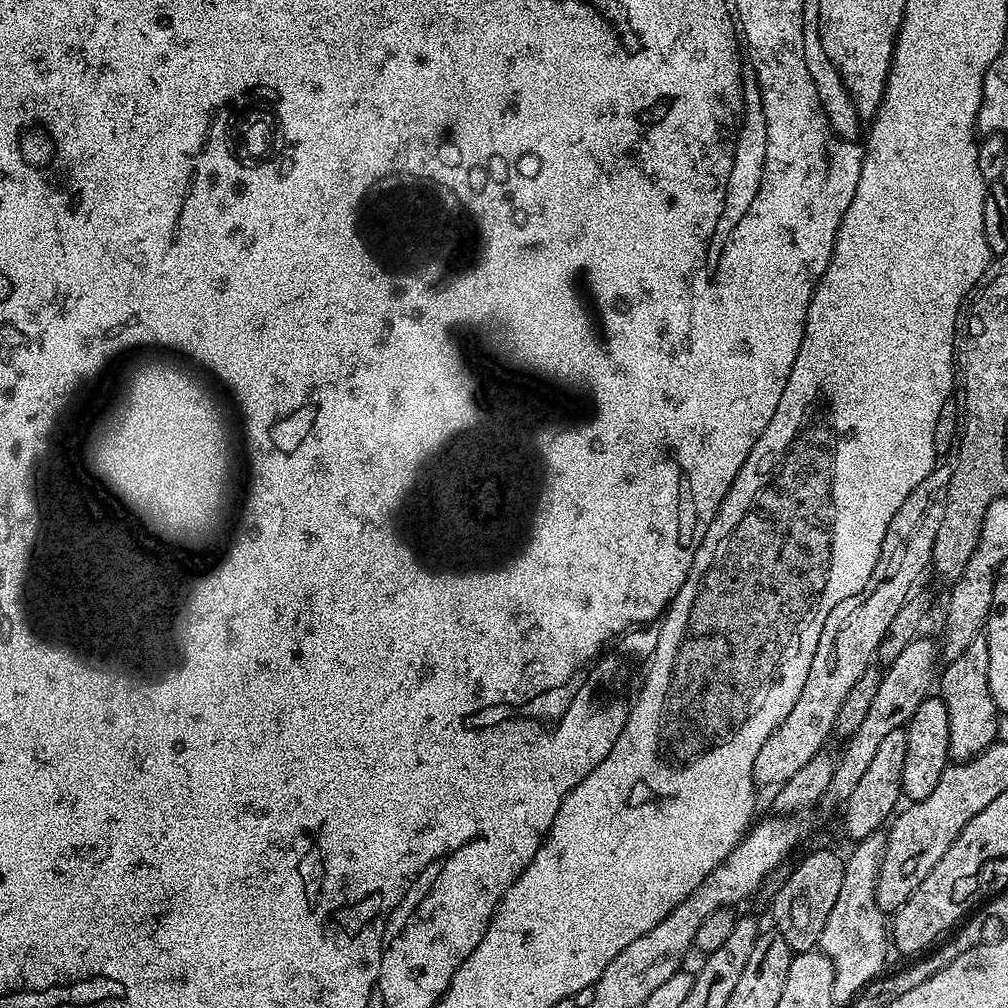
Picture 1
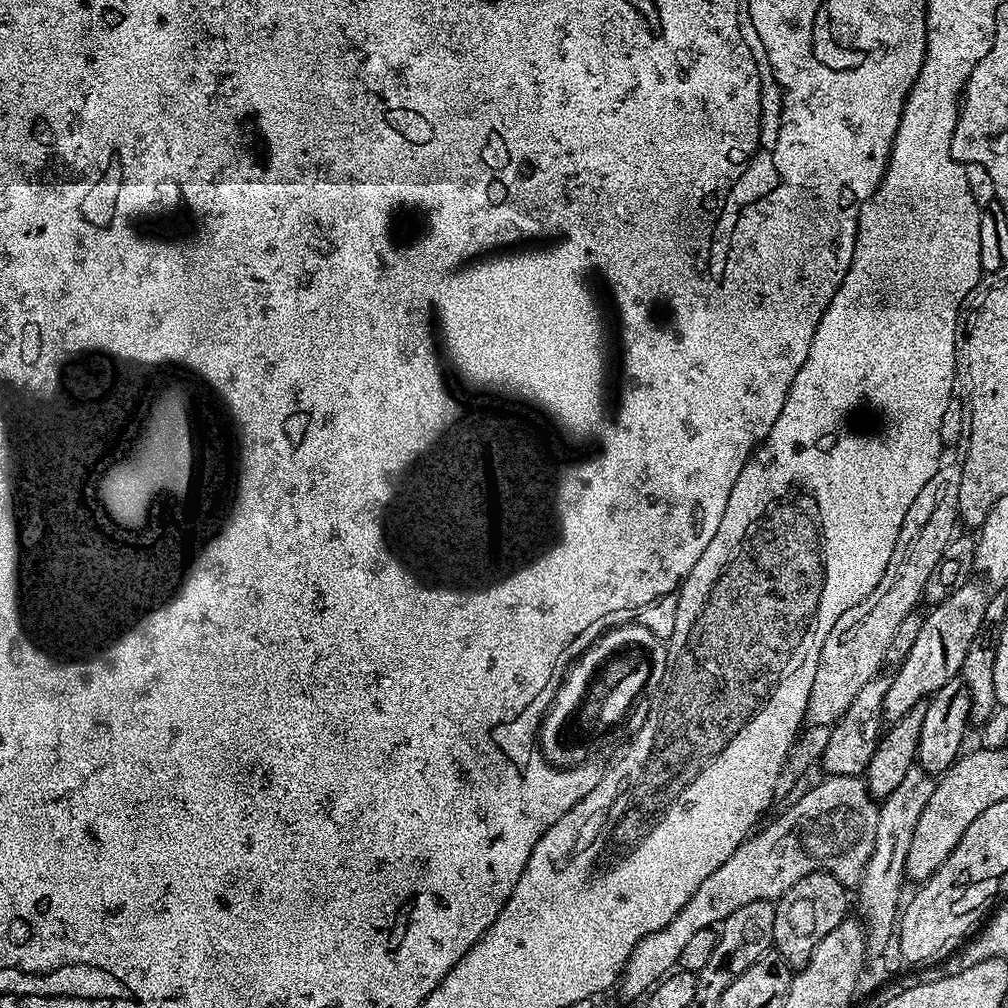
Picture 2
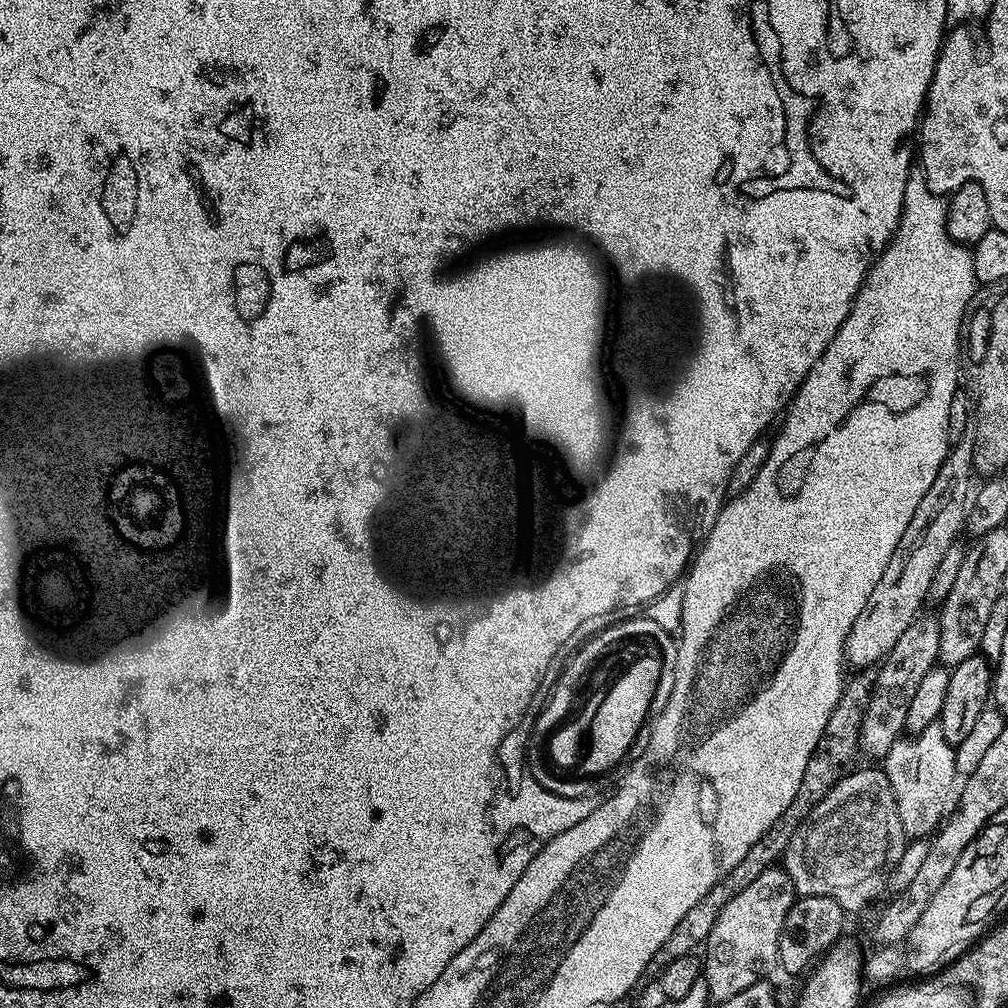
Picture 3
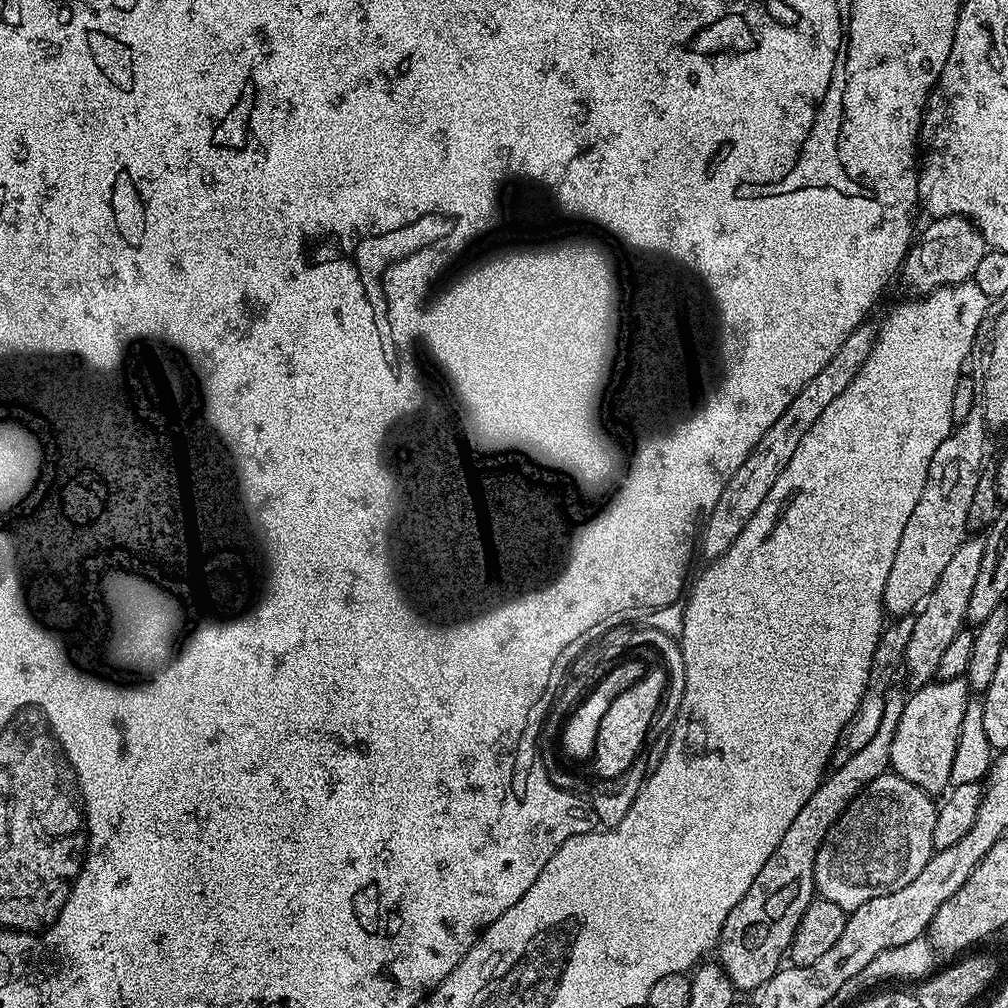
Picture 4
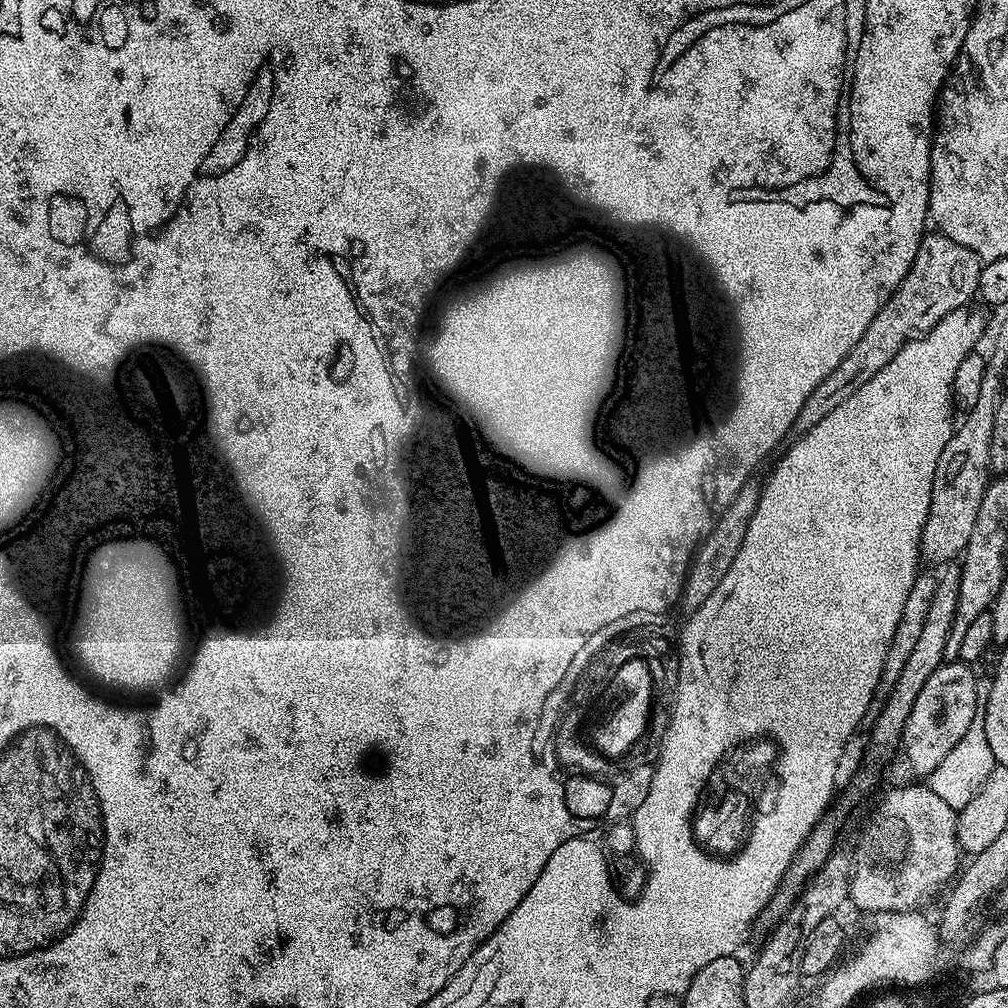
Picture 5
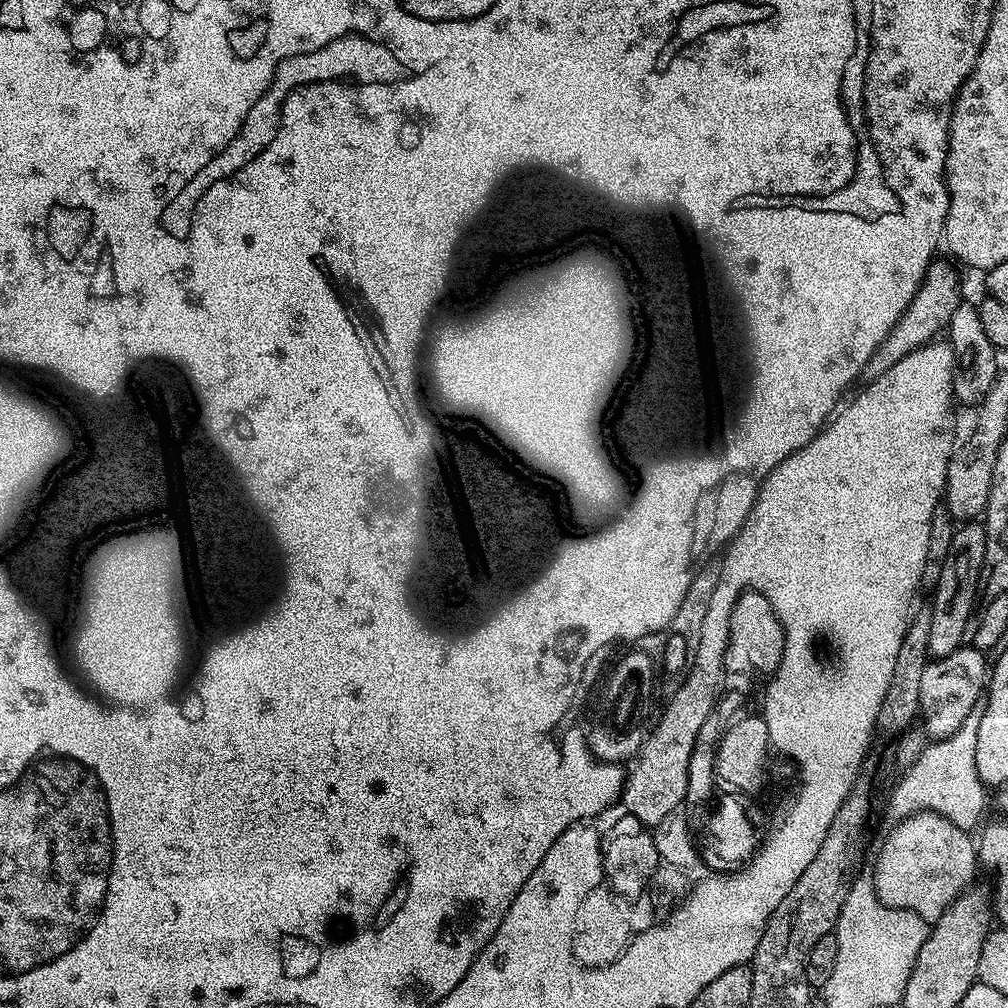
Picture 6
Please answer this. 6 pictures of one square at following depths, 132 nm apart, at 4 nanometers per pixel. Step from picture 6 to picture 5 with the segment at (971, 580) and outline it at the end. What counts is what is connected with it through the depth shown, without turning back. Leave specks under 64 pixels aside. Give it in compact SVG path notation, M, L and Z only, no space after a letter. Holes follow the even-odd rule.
M949 563L939 573L934 598L930 598L930 610L926 614L926 622L922 625L922 635L918 637L918 643L914 645L914 651L910 653L910 659L906 662L906 666L898 674L898 678L893 680L892 688L888 691L887 696L883 697L884 709L877 714L876 721L872 724L872 745L868 748L870 759L888 760L895 752L897 755L904 739L906 718L910 718L910 710L914 710L914 702L917 700L922 686L926 686L930 674L934 674L940 669L941 664L945 663L946 638L950 638L950 626L954 622L954 610L958 610L959 585L959 563Z

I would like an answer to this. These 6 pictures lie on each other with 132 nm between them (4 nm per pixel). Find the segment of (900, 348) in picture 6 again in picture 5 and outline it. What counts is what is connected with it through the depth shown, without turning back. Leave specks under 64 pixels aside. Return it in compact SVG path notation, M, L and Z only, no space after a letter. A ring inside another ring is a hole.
M925 234L906 278L902 278L892 297L880 307L878 314L874 314L874 322L866 326L866 334L854 342L854 350L850 350L850 354L846 354L846 358L842 358L842 362L838 362L838 366L834 366L834 370L822 378L822 382L818 382L810 398L802 402L802 410L798 410L794 425L795 431L803 434L818 426L818 422L822 422L822 418L826 418L834 406L870 382L870 378L874 378L874 374L878 374L878 370L882 370L882 366L894 358L903 344L915 340L917 336L925 336L935 324L946 318L946 314L965 307L971 301L968 299L977 295L981 267L982 261L974 254L974 250L958 246L954 238Z

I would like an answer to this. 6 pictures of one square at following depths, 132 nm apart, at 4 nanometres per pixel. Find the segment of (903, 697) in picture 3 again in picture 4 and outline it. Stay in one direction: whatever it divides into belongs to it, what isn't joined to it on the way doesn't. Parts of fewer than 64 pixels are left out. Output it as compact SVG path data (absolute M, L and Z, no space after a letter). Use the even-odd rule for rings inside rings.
M969 535L954 550L950 563L938 574L938 582L932 593L924 599L914 616L914 634L910 634L910 646L906 646L906 654L902 665L908 671L909 689L915 690L933 683L937 679L938 661L942 658L946 646L965 627L968 620L970 594L974 594L974 582L978 578L978 569L982 567L984 553L984 536Z

